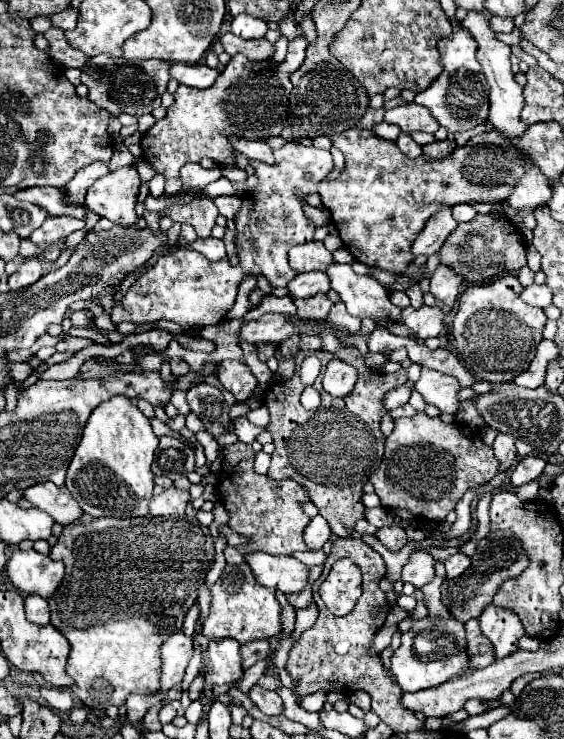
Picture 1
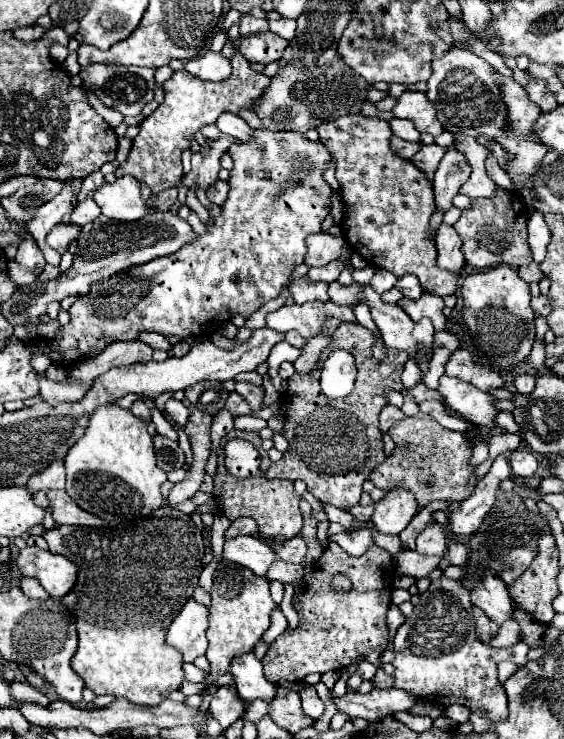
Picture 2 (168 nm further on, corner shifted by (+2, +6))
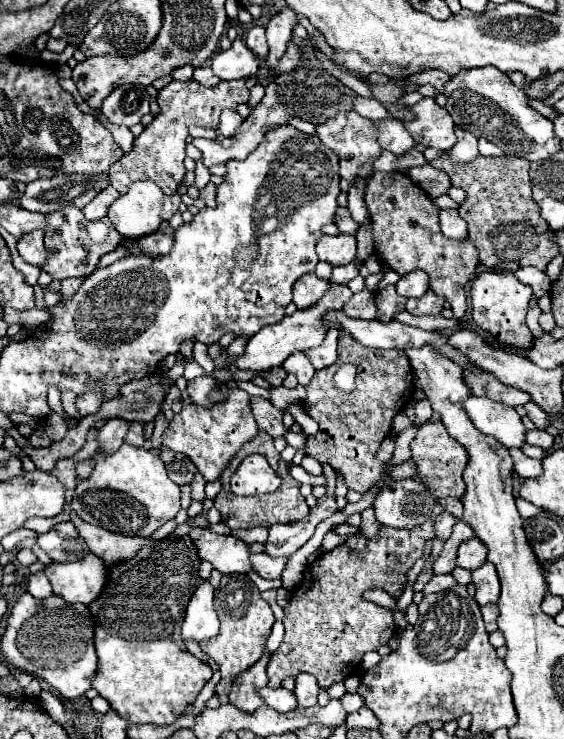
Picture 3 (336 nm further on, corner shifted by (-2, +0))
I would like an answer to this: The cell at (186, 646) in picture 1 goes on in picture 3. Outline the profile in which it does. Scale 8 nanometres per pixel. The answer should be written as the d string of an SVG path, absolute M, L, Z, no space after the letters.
M208 580L202 582L194 590L190 604L186 608L186 618L182 624L182 638L194 638L200 644L202 640L214 638L218 634L220 622L214 612L212 598L214 598L214 588Z

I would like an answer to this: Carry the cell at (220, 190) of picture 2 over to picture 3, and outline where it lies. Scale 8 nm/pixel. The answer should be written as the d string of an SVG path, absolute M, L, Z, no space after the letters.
M208 182L206 188L200 190L200 196L198 196L198 198L204 200L204 204L206 204L208 208L216 208L216 186L214 186L212 182Z

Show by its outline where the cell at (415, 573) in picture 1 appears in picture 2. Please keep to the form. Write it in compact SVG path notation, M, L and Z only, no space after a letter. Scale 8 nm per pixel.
M432 524L416 538L416 552L424 556L442 556L446 552L446 536L444 526Z

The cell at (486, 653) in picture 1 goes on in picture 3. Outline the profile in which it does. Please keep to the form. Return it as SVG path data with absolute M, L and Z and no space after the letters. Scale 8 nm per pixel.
M486 604L482 608L482 616L484 616L484 622L486 622L486 630L488 632L494 632L498 626L496 626L496 618L498 618L498 606L496 604Z

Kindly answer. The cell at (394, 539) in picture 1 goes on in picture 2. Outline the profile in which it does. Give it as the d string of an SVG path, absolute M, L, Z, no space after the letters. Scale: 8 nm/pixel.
M402 488L390 490L386 498L376 502L372 524L382 534L400 534L416 512L418 512L418 504L412 492L406 492Z

